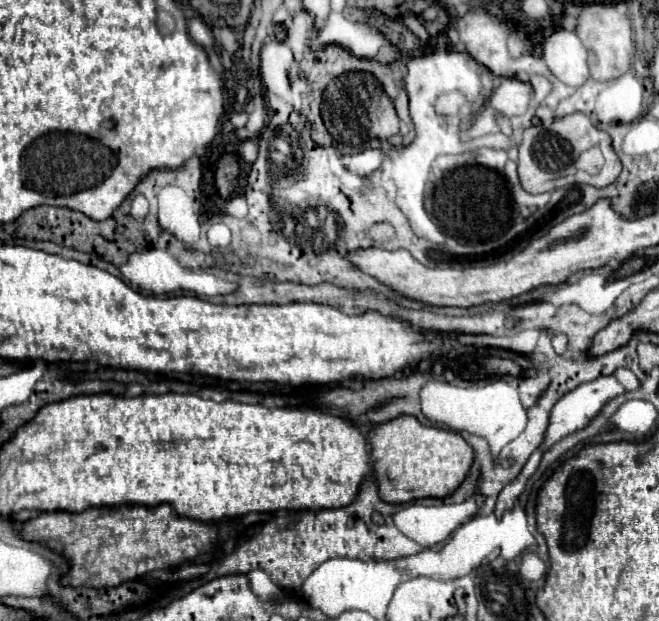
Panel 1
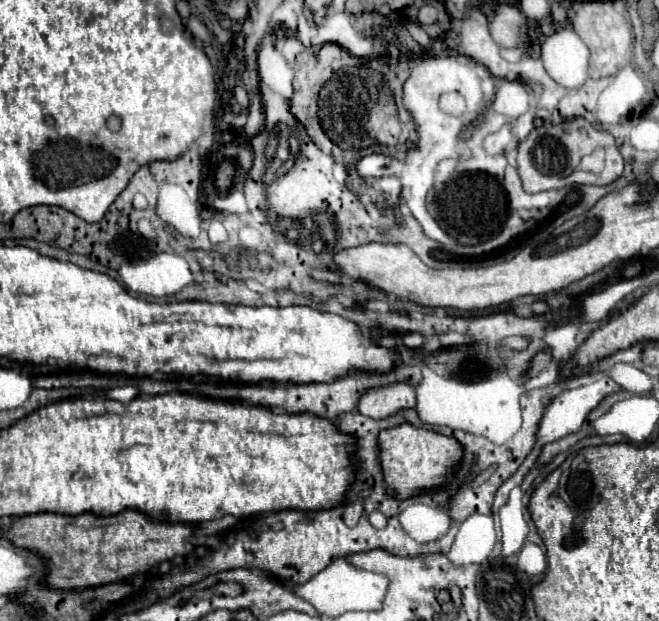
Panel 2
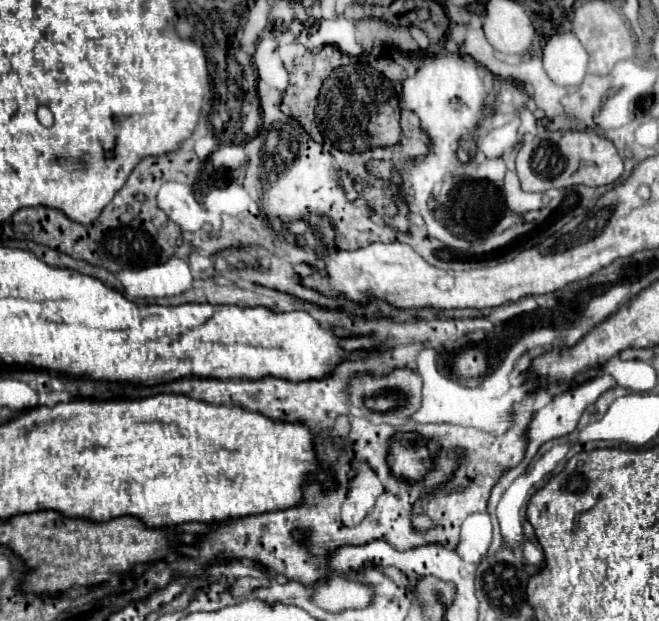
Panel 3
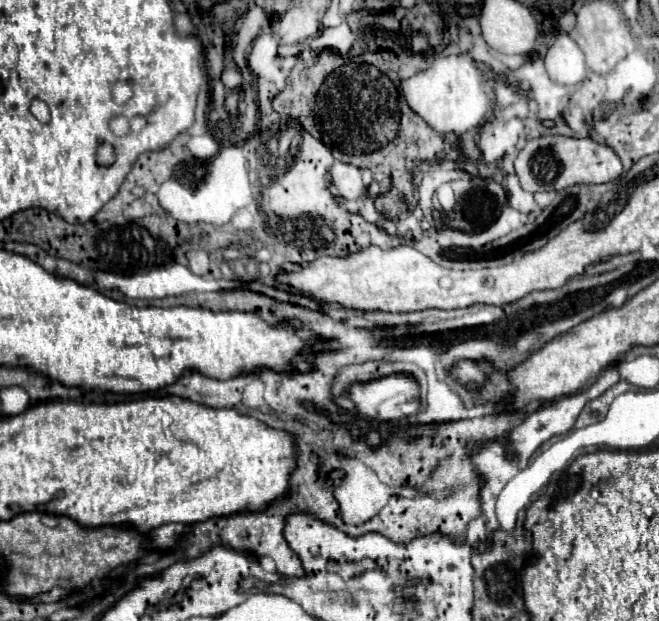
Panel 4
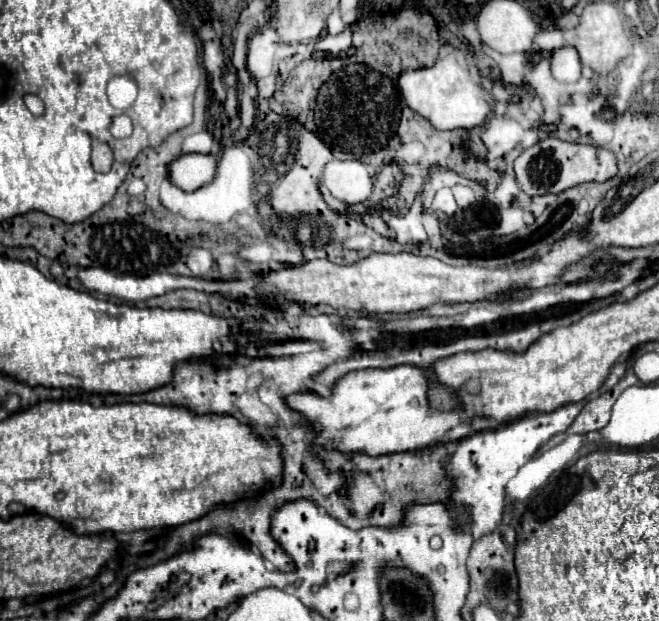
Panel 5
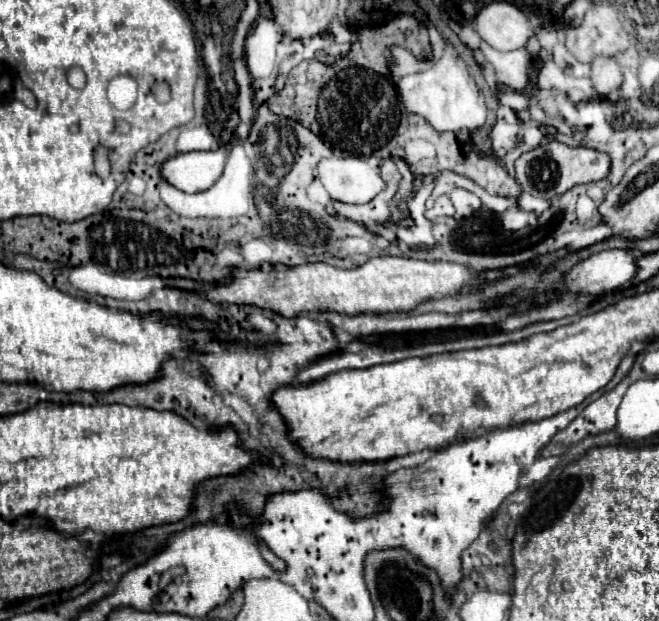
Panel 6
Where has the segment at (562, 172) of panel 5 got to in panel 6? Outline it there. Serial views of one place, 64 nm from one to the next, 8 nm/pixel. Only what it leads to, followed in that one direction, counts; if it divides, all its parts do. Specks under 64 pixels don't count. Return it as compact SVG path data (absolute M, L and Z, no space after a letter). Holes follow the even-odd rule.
M548 142L546 146L538 146L536 150L526 152L516 160L516 180L520 182L524 192L538 198L552 198L556 194L564 194L566 190L578 184L602 180L608 172L610 172L608 154L588 148L570 148L562 142Z

